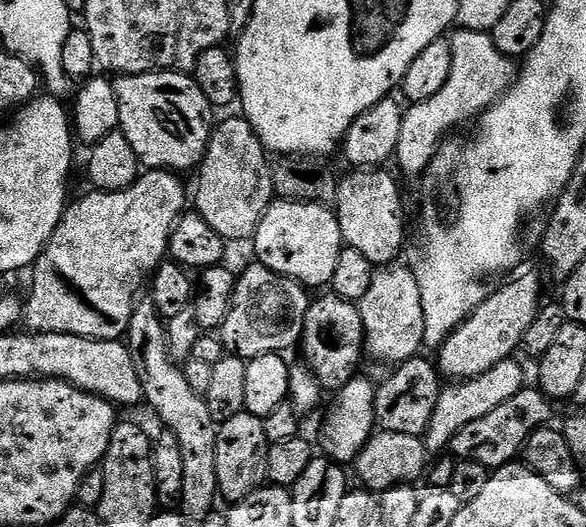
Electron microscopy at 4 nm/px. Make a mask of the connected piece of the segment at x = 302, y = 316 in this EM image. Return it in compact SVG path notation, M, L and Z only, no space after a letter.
M252 262L244 273L242 271L239 273L232 305L226 314L223 326L218 329L220 341L224 343L225 353L242 356L247 361L258 358L262 354L287 353L287 348L292 348L295 344L297 347L301 343L309 303L310 292L303 284L291 280L289 276L278 274L258 262Z

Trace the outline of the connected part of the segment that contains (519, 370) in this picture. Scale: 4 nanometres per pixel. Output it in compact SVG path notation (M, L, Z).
M509 358L498 362L494 370L486 370L486 374L475 376L472 380L452 382L441 387L438 406L434 406L434 418L430 418L428 431L422 437L429 453L443 453L451 445L454 434L462 430L462 426L467 426L478 418L486 418L490 410L502 406L502 402L510 402L510 398L514 398L514 394L518 394L525 384L523 366L516 358Z

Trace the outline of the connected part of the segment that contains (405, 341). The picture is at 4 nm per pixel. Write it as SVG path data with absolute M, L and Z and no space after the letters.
M404 262L377 267L372 274L370 290L359 300L360 317L364 327L367 355L385 360L391 366L399 366L413 359L416 351L424 348L424 319L422 318L422 294L418 290L418 278Z

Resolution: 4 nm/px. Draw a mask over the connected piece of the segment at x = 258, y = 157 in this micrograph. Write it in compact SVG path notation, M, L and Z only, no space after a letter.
M236 114L229 120L222 121L221 124L219 121L213 127L212 137L208 139L208 149L204 151L204 159L198 165L200 177L196 180L196 192L194 188L194 208L202 218L206 218L206 222L210 222L211 228L218 230L218 234L225 242L251 241L255 237L266 210L276 196L272 166L273 161L270 159L268 149L258 138L254 126L250 121L244 119L243 115Z

